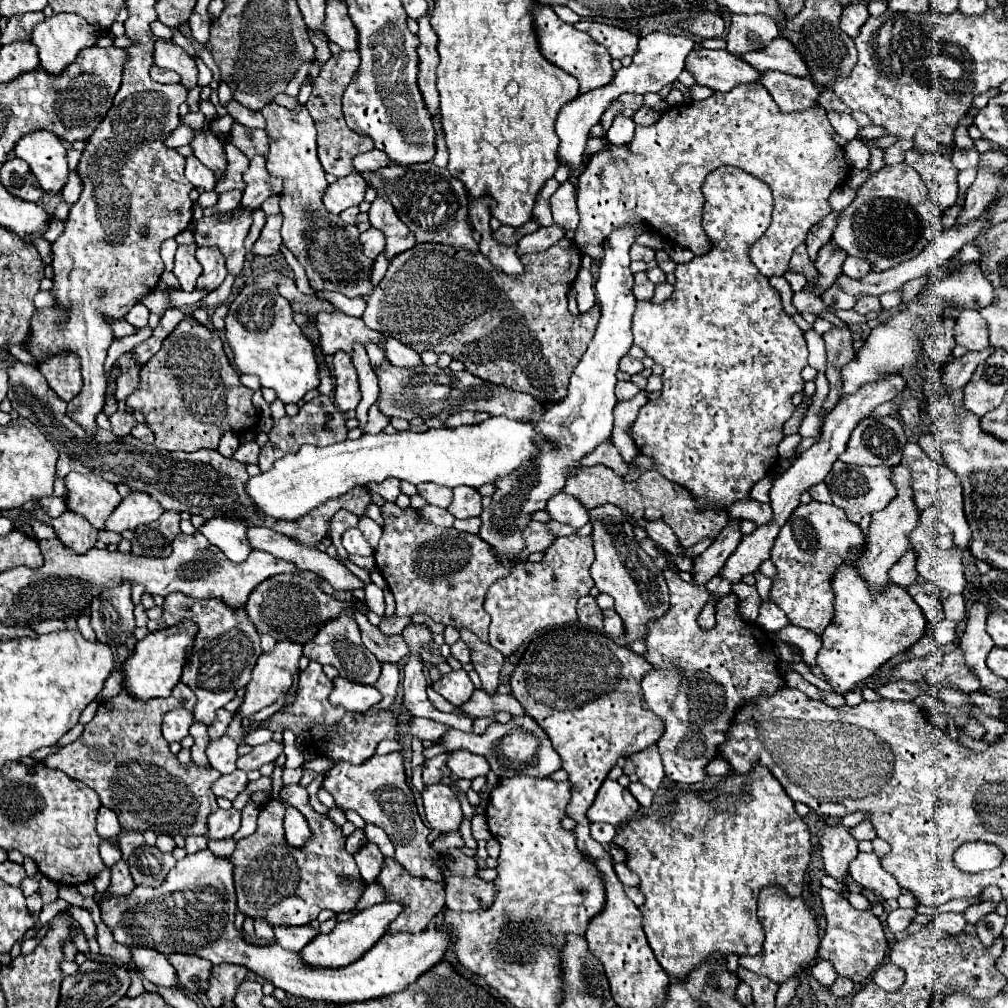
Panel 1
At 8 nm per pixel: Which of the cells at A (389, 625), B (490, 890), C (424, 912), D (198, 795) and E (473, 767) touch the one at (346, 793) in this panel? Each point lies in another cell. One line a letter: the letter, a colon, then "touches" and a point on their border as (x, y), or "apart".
A: apart
B: touches (441, 869)
C: touches (414, 875)
D: apart
E: apart

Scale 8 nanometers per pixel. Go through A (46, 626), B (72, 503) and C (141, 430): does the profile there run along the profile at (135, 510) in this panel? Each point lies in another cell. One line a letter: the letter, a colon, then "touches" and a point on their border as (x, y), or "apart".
A: apart
B: touches (111, 512)
C: apart

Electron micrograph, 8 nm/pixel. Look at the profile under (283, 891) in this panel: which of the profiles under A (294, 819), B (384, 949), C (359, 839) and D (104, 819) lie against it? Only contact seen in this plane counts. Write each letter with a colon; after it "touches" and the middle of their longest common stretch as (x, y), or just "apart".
A: touches (305, 821)
B: touches (233, 882)
C: touches (345, 849)
D: apart

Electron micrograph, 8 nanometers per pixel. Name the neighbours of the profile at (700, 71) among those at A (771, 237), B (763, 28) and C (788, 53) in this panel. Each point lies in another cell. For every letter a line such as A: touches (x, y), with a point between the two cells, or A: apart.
A: touches (736, 86)
B: touches (731, 52)
C: touches (749, 64)

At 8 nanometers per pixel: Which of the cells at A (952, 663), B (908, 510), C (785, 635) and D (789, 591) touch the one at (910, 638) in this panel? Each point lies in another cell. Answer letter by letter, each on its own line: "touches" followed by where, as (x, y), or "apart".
A: apart
B: touches (867, 581)
C: touches (818, 651)
D: touches (833, 594)

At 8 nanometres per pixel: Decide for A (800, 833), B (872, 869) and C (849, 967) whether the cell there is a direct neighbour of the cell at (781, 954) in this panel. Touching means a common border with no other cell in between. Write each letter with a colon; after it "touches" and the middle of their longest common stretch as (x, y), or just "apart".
A: touches (758, 917)
B: apart
C: touches (816, 952)

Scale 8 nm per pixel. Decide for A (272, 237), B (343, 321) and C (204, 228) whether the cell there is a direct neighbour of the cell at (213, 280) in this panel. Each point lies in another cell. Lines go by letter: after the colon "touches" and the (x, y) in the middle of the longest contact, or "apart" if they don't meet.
A: apart
B: apart
C: touches (221, 253)

